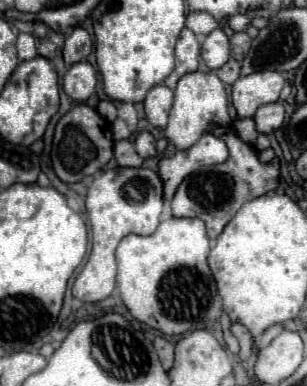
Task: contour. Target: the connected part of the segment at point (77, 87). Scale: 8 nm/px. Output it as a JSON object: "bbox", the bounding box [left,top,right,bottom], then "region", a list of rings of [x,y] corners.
{"bbox":[62,60,96,102],"region":[[[86,60],[72,64],[64,74],[62,88],[72,100],[86,102],[96,88],[96,70]]]}

